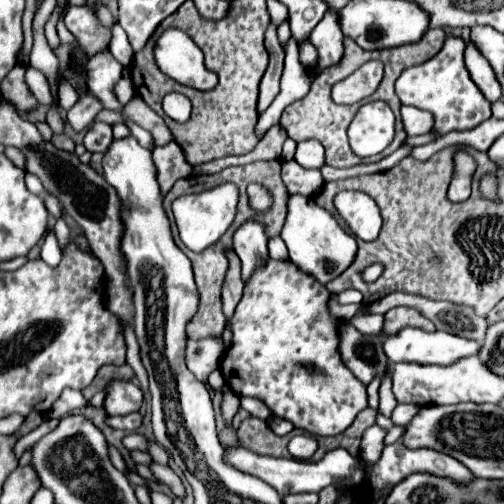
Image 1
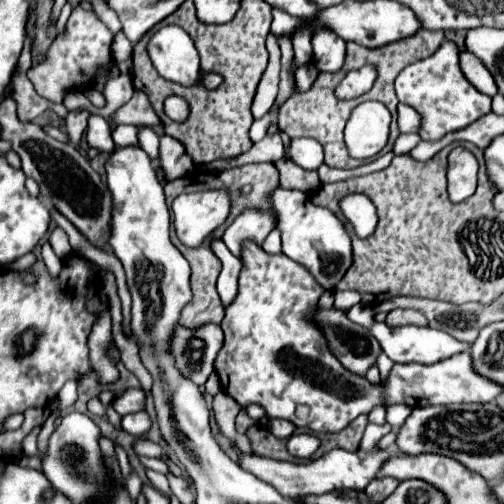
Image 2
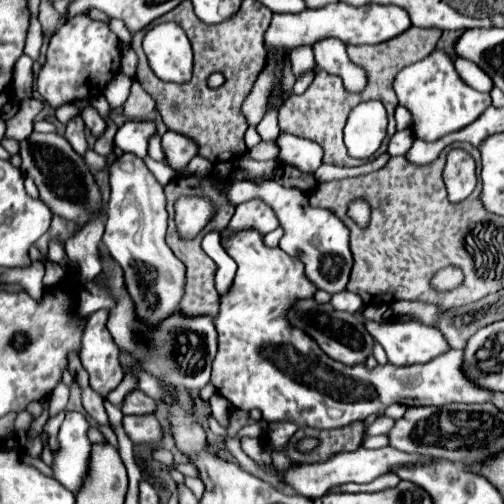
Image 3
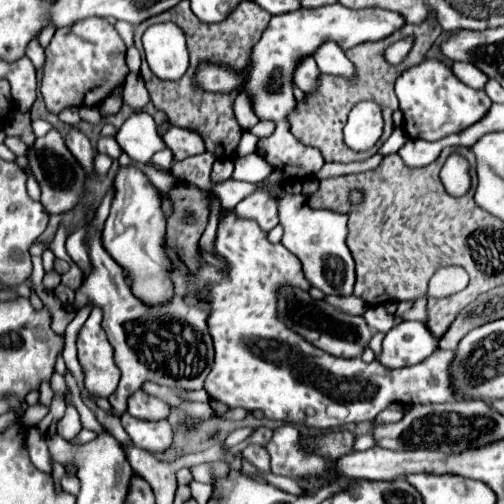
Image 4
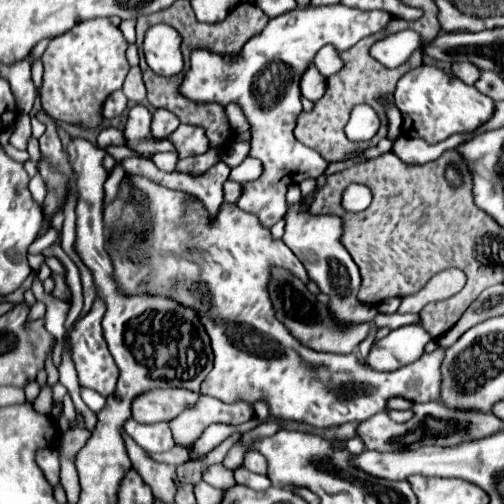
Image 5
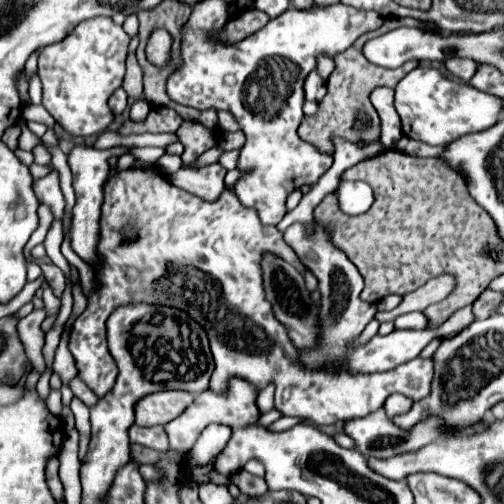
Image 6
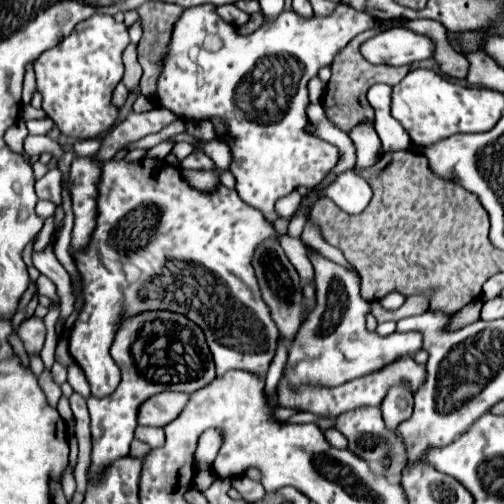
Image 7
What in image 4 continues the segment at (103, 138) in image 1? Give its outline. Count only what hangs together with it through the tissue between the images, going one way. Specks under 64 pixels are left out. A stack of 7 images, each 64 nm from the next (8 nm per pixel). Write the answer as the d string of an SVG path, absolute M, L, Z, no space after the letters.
M82 106L80 108L80 118L84 122L90 122L90 124L100 124L100 120L102 120L96 106Z

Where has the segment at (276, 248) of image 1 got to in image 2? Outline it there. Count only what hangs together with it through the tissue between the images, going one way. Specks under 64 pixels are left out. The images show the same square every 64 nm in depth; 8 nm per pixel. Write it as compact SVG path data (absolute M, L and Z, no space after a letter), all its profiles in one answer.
M275 228L263 242L262 248L270 254L282 253L280 231Z

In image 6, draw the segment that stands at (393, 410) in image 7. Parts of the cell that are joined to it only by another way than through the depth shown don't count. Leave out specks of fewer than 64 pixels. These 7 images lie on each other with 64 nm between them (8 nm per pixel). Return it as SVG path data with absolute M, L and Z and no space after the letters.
M392 394L392 396L386 400L386 404L384 404L384 410L386 410L388 418L392 418L394 414L404 414L404 412L408 412L410 408L412 408L412 400L408 400L408 398L402 396L402 394Z

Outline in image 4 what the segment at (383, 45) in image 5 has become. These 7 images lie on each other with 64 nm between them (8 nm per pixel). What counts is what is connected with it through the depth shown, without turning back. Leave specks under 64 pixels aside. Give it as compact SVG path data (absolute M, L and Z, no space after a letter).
M400 40L400 42L394 42L388 50L386 50L386 60L390 64L398 64L400 60L404 60L404 56L408 54L408 50L412 48L412 40Z

